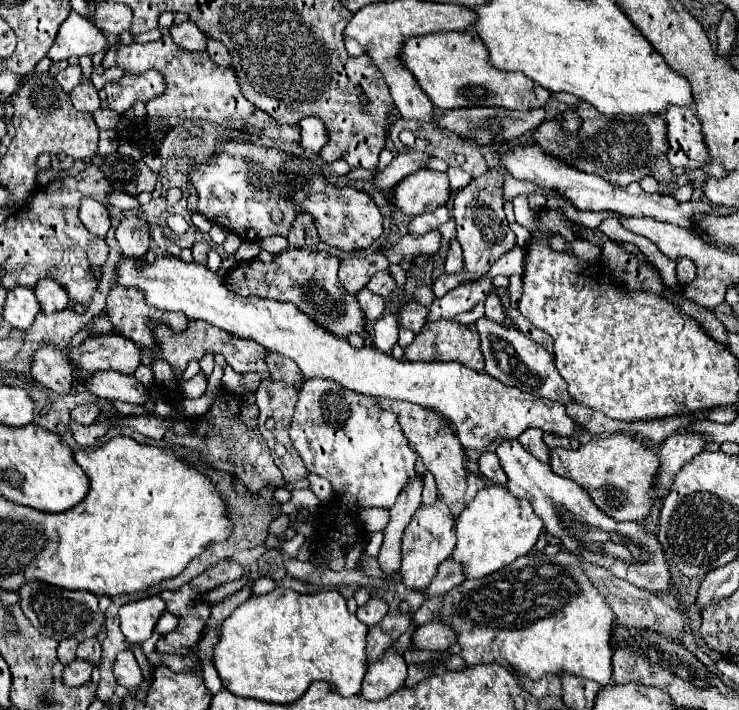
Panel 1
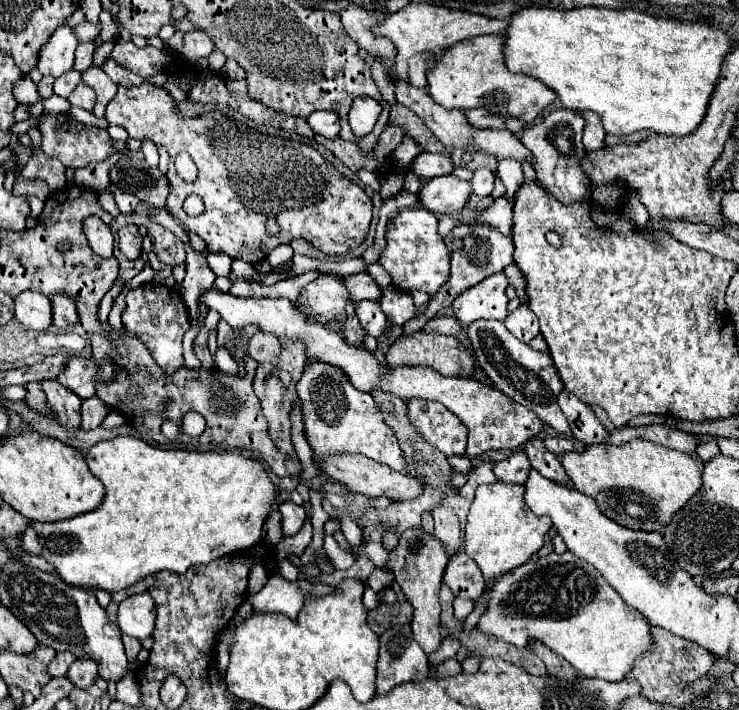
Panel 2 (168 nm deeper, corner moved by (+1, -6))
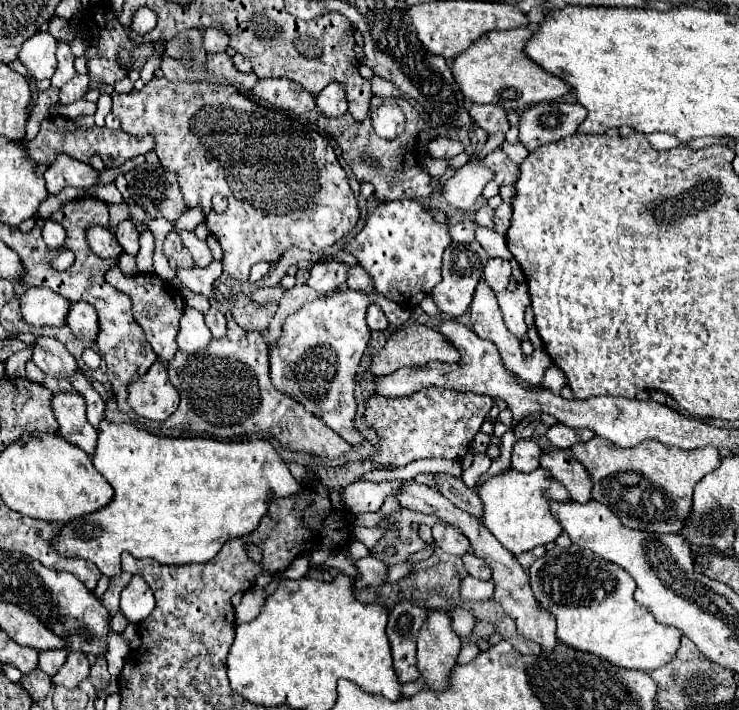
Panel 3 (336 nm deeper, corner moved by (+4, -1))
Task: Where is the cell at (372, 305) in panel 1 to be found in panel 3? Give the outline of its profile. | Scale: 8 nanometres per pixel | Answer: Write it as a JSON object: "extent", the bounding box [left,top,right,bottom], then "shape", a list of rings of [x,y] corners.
{"extent":[368,306,388,330],"shape":[[[370,306],[368,308],[368,328],[370,330],[386,330],[388,328],[388,320],[384,316],[384,312],[378,306]]]}

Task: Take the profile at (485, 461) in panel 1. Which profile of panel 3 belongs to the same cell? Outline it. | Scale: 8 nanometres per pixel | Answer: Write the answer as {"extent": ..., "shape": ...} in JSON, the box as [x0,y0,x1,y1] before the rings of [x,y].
{"extent":[512,440,542,472],"shape":[[[518,440],[512,450],[512,468],[532,472],[540,466],[542,448],[534,440]]]}

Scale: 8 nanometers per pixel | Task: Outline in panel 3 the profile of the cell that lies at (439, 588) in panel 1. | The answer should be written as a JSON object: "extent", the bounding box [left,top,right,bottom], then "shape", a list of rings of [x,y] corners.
{"extent":[462,554,492,580],"shape":[[[466,554],[462,560],[464,560],[464,566],[466,566],[466,570],[468,570],[470,576],[474,576],[478,580],[490,580],[492,578],[490,568],[486,566],[486,562],[482,558],[478,558],[474,554]]]}

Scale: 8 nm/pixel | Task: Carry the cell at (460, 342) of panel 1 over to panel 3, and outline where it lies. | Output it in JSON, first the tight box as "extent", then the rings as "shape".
{"extent":[368,324,460,376],"shape":[[[412,324],[412,326],[404,326],[400,328],[398,332],[394,332],[386,346],[382,348],[382,352],[378,352],[372,362],[370,362],[370,368],[368,372],[376,374],[376,376],[382,376],[382,374],[390,374],[398,368],[404,368],[404,366],[426,366],[428,362],[432,360],[438,360],[438,362],[458,362],[460,360],[460,354],[458,350],[436,330],[424,326],[424,324]]]}

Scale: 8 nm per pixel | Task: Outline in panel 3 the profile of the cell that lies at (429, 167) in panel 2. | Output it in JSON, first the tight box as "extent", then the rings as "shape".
{"extent":[430,136,464,160],"shape":[[[438,136],[434,142],[430,142],[430,156],[432,158],[448,158],[450,160],[450,158],[458,156],[460,152],[464,152],[464,146],[458,140]]]}

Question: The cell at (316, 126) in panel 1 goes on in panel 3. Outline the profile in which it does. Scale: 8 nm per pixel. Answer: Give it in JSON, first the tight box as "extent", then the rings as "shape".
{"extent":[316,82,348,116],"shape":[[[330,82],[330,86],[326,86],[326,90],[316,96],[316,104],[324,116],[342,116],[348,110],[346,90],[342,90],[338,82]]]}

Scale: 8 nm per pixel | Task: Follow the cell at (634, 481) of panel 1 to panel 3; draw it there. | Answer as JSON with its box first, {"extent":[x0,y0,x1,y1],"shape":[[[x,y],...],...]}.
{"extent":[572,436,720,534],"shape":[[[598,436],[590,442],[574,444],[572,452],[592,476],[594,500],[614,512],[626,528],[656,534],[678,534],[682,530],[690,516],[696,482],[718,468],[720,462],[718,448],[682,450],[654,440],[644,440],[634,448],[620,448]]]}

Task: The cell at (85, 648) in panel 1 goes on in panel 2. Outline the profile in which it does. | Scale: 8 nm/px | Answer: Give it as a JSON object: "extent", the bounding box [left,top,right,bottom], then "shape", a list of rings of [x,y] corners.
{"extent":[67,659,97,689],"shape":[[[75,659],[69,667],[67,677],[79,689],[87,689],[97,681],[97,663],[93,659]]]}

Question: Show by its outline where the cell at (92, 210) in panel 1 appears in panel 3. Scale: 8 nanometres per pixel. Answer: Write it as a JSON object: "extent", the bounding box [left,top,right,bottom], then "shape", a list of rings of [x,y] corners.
{"extent":[86,226,122,260],"shape":[[[92,226],[86,236],[88,236],[88,244],[90,244],[90,248],[96,256],[114,258],[114,260],[120,258],[122,248],[120,248],[120,244],[116,242],[116,238],[112,236],[110,230],[106,230],[102,226]]]}

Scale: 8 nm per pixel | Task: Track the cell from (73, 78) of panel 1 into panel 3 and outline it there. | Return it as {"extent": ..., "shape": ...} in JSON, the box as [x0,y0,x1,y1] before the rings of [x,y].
{"extent":[52,40,76,88],"shape":[[[62,40],[58,42],[56,56],[58,56],[58,68],[56,68],[54,76],[52,76],[52,86],[62,88],[76,74],[76,70],[74,70],[74,54],[72,54],[68,42],[62,42]]]}

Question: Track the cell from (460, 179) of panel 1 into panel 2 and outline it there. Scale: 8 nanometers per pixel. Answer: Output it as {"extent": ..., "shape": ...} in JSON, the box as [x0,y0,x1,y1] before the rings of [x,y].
{"extent":[471,169,495,199],"shape":[[[477,169],[471,179],[473,195],[479,199],[487,199],[487,195],[491,195],[491,191],[493,191],[493,179],[495,179],[495,175],[491,171]]]}

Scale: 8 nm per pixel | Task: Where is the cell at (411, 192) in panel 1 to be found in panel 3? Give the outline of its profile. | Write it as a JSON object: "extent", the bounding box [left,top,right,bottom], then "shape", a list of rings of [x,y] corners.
{"extent":[442,164,494,210],"shape":[[[466,164],[448,180],[442,192],[450,206],[470,210],[490,180],[494,180],[492,168],[484,164]]]}

